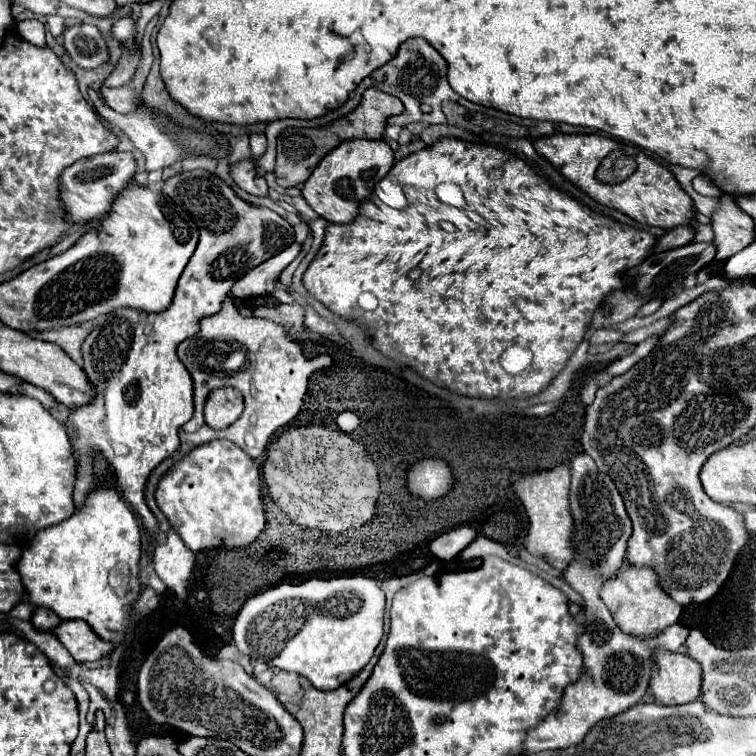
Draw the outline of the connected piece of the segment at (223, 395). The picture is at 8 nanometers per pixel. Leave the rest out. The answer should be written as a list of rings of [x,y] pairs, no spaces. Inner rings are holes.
[[[225,387],[211,391],[205,403],[205,423],[211,429],[225,429],[243,413],[243,397],[237,389]]]

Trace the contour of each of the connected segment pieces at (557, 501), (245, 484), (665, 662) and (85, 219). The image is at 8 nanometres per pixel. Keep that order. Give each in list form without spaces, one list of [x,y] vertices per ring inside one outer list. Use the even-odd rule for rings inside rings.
[[[559,465],[551,471],[523,475],[517,477],[513,483],[513,489],[523,501],[523,507],[529,515],[529,535],[525,539],[527,551],[543,557],[559,571],[563,571],[563,567],[567,567],[571,559],[571,513],[567,499],[569,483],[571,483],[571,471],[567,465]]]
[[[213,439],[203,447],[189,451],[185,459],[175,463],[157,483],[155,501],[169,525],[179,533],[183,543],[197,553],[209,547],[247,547],[265,527],[265,511],[261,503],[261,471],[259,465],[229,439]]]
[[[655,649],[649,689],[663,705],[691,703],[701,693],[701,667],[689,655]]]
[[[119,151],[93,155],[69,165],[59,177],[59,199],[63,201],[63,219],[71,225],[91,223],[93,219],[101,219],[101,215],[109,211],[109,205],[115,199],[115,195],[131,183],[133,173],[135,173],[133,155]]]

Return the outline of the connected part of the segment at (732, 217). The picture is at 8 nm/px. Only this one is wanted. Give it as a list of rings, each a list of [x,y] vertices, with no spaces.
[[[721,195],[717,211],[711,217],[717,245],[717,261],[727,261],[755,239],[753,219],[737,207],[731,195]]]

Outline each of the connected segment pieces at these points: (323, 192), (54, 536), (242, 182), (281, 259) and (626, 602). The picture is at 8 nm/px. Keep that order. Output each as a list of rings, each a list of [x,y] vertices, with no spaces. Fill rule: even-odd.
[[[353,139],[351,143],[341,143],[331,151],[323,161],[315,167],[311,177],[303,183],[303,197],[309,203],[309,207],[325,221],[329,223],[351,223],[357,215],[359,203],[371,195],[373,187],[387,175],[391,165],[395,163],[391,147],[379,139],[379,141],[367,141],[367,139]]]
[[[97,451],[93,455],[97,487],[87,493],[85,503],[69,519],[37,531],[29,549],[23,551],[19,573],[33,605],[47,607],[61,619],[83,619],[103,641],[119,647],[125,643],[127,629],[135,627],[131,603],[141,595],[141,531],[135,515],[115,489],[115,477],[107,461]],[[119,563],[123,581],[117,593],[109,583],[109,573]]]
[[[239,161],[237,165],[231,167],[231,177],[233,181],[245,189],[251,195],[267,195],[267,183],[261,175],[255,173],[255,167],[251,161]]]
[[[293,243],[289,245],[285,251],[281,251],[279,255],[267,259],[265,263],[261,263],[259,267],[251,269],[249,273],[245,273],[243,277],[239,277],[233,287],[231,287],[231,295],[235,299],[243,299],[243,297],[261,297],[273,291],[275,283],[279,281],[281,271],[301,253],[301,245]]]
[[[623,567],[615,579],[609,579],[601,591],[601,599],[611,611],[617,627],[623,633],[635,635],[635,637],[653,637],[665,627],[679,621],[681,607],[665,593],[659,591],[659,583],[655,579],[653,571],[647,571],[647,567]]]

